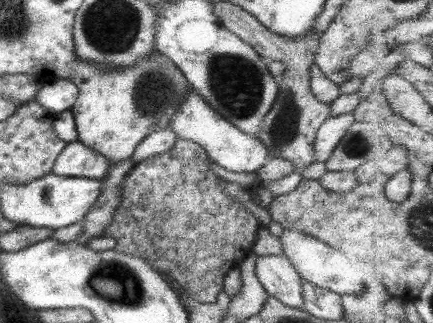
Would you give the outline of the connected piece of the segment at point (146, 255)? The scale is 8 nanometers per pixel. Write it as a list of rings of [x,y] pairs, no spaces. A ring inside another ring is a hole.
[[[176,138],[173,147],[169,150],[161,154],[155,154],[152,157],[134,164],[129,175],[127,175],[126,179],[121,183],[119,203],[115,205],[115,211],[111,213],[111,221],[107,223],[107,227],[103,227],[103,236],[111,236],[111,238],[113,238],[113,250],[143,258],[145,262],[153,266],[160,274],[165,274],[175,279],[185,292],[188,293],[189,297],[199,303],[213,303],[215,301],[218,293],[223,290],[224,275],[230,269],[237,268],[241,261],[243,261],[243,258],[248,253],[251,253],[251,245],[253,241],[256,240],[255,235],[257,229],[261,227],[257,223],[255,216],[253,216],[239,200],[235,200],[235,198],[228,197],[224,194],[222,189],[220,189],[220,185],[218,185],[220,183],[218,177],[209,170],[209,162],[209,156],[207,156],[207,152],[205,152],[201,146],[189,140]]]

